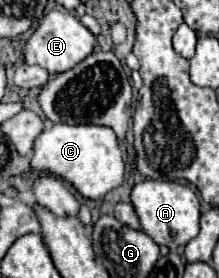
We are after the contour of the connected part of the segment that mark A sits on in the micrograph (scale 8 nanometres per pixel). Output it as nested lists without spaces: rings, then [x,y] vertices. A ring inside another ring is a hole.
[[[146,179],[134,185],[132,189],[132,205],[140,219],[142,229],[158,243],[176,251],[180,245],[186,245],[198,235],[200,229],[200,201],[196,193],[174,181],[154,181]]]

